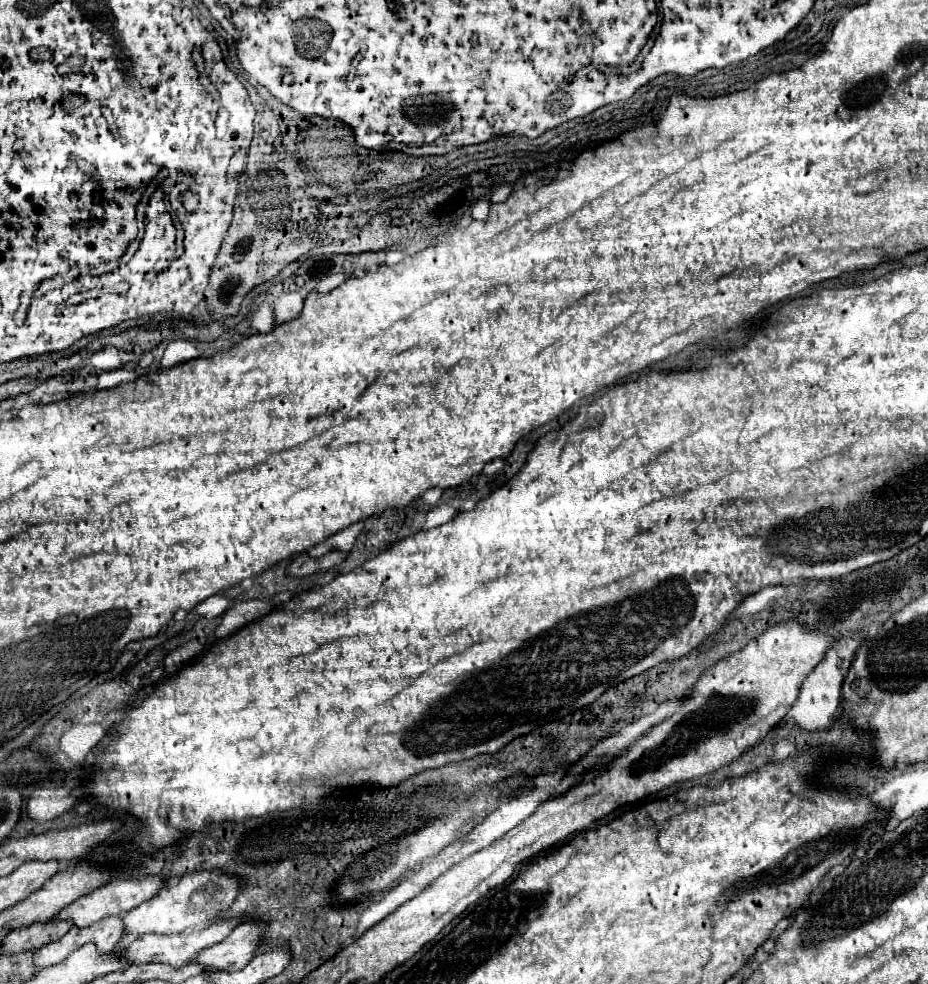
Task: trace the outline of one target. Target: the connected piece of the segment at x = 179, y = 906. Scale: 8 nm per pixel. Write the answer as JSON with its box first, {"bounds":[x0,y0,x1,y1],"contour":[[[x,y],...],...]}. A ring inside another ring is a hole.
{"bounds":[123,870,241,936],"contour":[[[203,870],[203,872],[191,872],[181,876],[179,880],[165,886],[157,896],[151,900],[139,904],[123,918],[123,934],[125,936],[145,936],[145,934],[159,934],[159,936],[171,936],[191,930],[201,930],[213,924],[217,918],[229,916],[229,906],[237,898],[241,890],[241,880],[235,876],[227,876],[219,870]]]}

